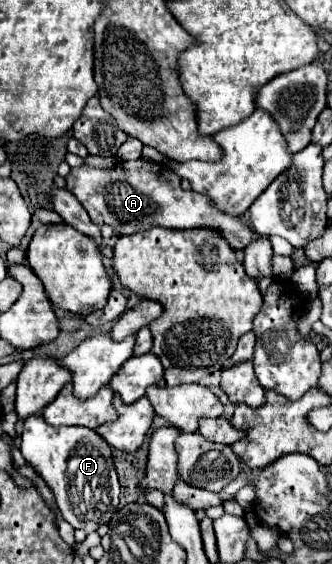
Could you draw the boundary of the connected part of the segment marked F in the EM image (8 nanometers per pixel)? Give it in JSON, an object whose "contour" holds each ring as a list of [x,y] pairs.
{"contour":[[[29,415],[21,433],[21,453],[51,487],[63,519],[87,533],[109,523],[119,505],[119,479],[109,443],[87,427],[53,427],[41,415]]]}

